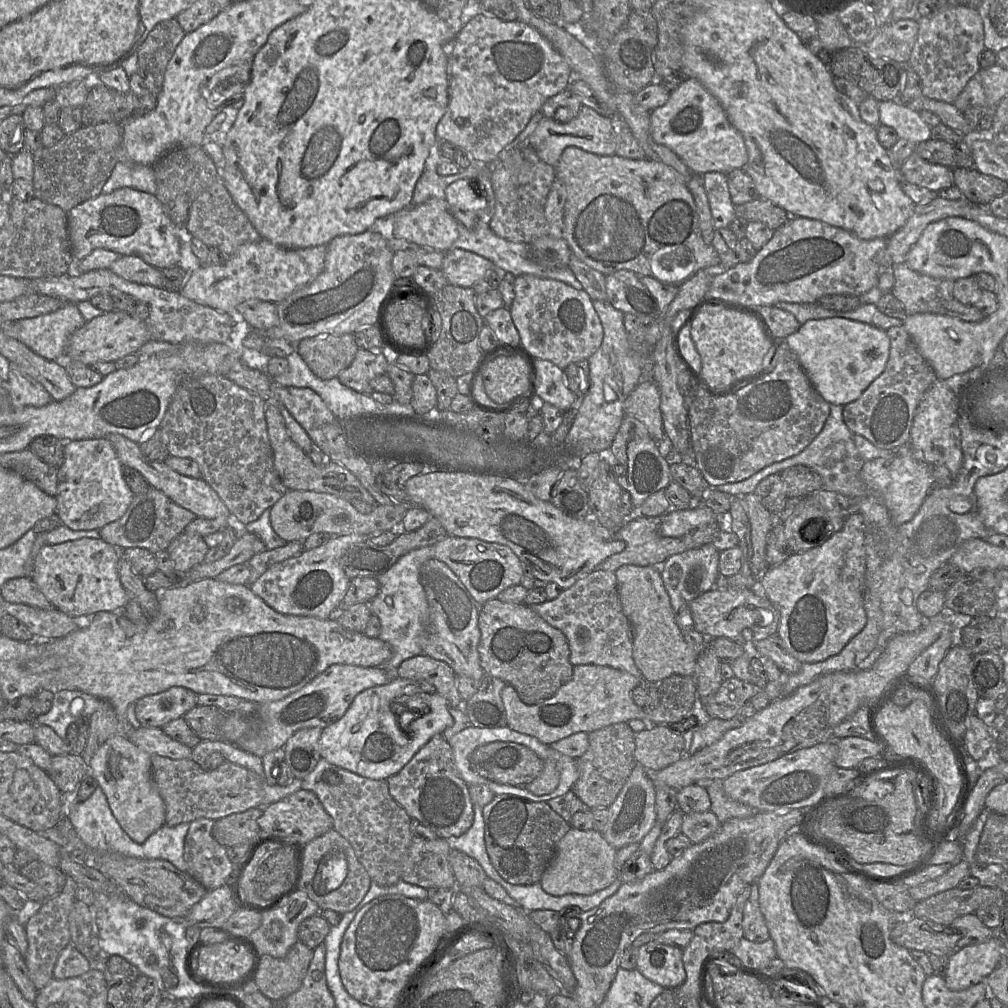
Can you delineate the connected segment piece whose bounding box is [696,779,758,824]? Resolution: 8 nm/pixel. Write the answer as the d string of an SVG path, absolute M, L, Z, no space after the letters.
M700 780L697 785L704 786L711 800L710 810L722 823L732 818L747 818L758 811L753 807L732 800L723 789L723 780Z

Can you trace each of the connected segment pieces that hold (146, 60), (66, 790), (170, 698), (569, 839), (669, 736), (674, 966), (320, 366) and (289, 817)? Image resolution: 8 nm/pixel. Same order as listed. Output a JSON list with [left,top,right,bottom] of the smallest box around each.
[[138,18,185,95],[47,753,89,797],[134,686,197,728],[540,828,619,896],[635,726,684,772],[637,942,686,988],[297,334,359,379],[257,790,333,849]]

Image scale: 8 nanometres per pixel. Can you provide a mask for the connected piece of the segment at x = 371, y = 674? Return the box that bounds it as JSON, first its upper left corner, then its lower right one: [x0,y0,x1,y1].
[220,665,395,757]

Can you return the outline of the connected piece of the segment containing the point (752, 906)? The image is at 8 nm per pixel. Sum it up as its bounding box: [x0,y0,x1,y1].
[743,884,770,943]

